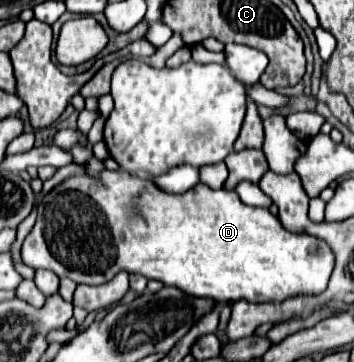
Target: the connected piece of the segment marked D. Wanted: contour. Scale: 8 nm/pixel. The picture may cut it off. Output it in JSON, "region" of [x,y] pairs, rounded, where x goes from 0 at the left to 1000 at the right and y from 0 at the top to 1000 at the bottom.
{"region":[[[294,467],[282,483],[260,489],[260,483],[215,483],[198,489],[186,500],[175,500],[169,511],[158,511],[141,533],[124,533],[113,561],[107,561],[107,599],[102,616],[90,627],[90,638],[73,649],[68,671],[62,671],[62,721],[73,732],[85,732],[90,743],[141,743],[153,749],[164,765],[198,765],[215,782],[243,782],[243,787],[282,787],[311,776],[328,754],[356,749],[356,754],[395,754],[418,771],[441,771],[463,787],[486,787],[503,793],[508,804],[525,804],[531,815],[548,820],[599,820],[616,837],[638,837],[638,831],[672,831],[672,826],[706,826],[712,837],[751,837],[751,831],[797,831],[814,815],[853,815],[853,809],[910,809],[927,787],[938,738],[944,738],[944,699],[932,693],[932,682],[898,660],[898,655],[876,655],[876,649],[842,649],[825,644],[814,633],[797,627],[797,616],[785,610],[785,599],[774,599],[757,577],[740,572],[706,572],[689,566],[672,550],[672,533],[661,528],[638,528],[638,522],[593,522],[576,506],[559,506],[554,517],[531,522],[525,533],[492,539],[492,533],[469,533],[458,522],[446,522],[446,511],[429,494],[395,494],[384,483],[350,478],[350,472],[305,472]]]}

